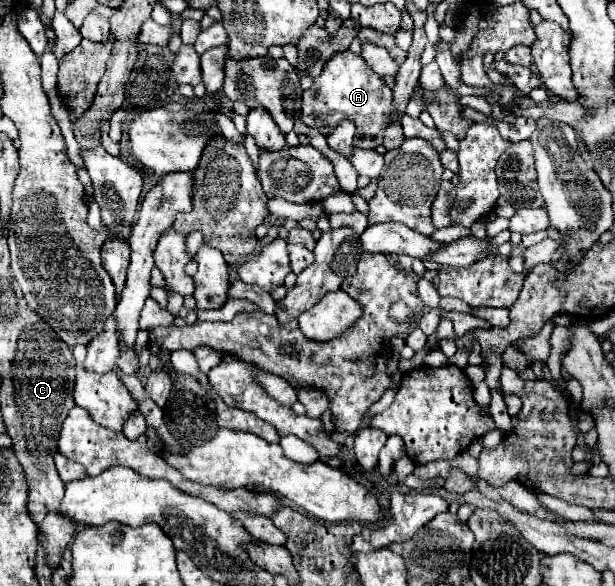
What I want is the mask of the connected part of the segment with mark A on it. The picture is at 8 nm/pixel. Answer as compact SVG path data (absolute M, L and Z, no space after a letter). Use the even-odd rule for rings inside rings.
M343 51L335 53L323 67L313 87L303 91L301 119L325 137L329 137L341 121L349 119L355 123L353 145L359 149L377 149L383 143L383 131L389 125L391 103L391 89L381 81L377 73L373 73L373 69L369 69L365 59L351 51Z

